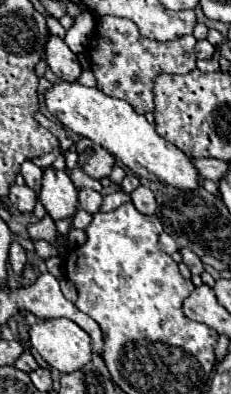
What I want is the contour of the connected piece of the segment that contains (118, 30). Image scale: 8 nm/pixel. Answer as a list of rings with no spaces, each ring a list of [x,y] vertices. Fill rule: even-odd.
[[[99,17],[97,31],[89,45],[91,71],[97,79],[97,89],[109,97],[125,99],[137,113],[153,111],[153,83],[159,73],[189,73],[195,69],[195,37],[185,35],[171,43],[151,41],[141,37],[137,25],[121,17]]]

